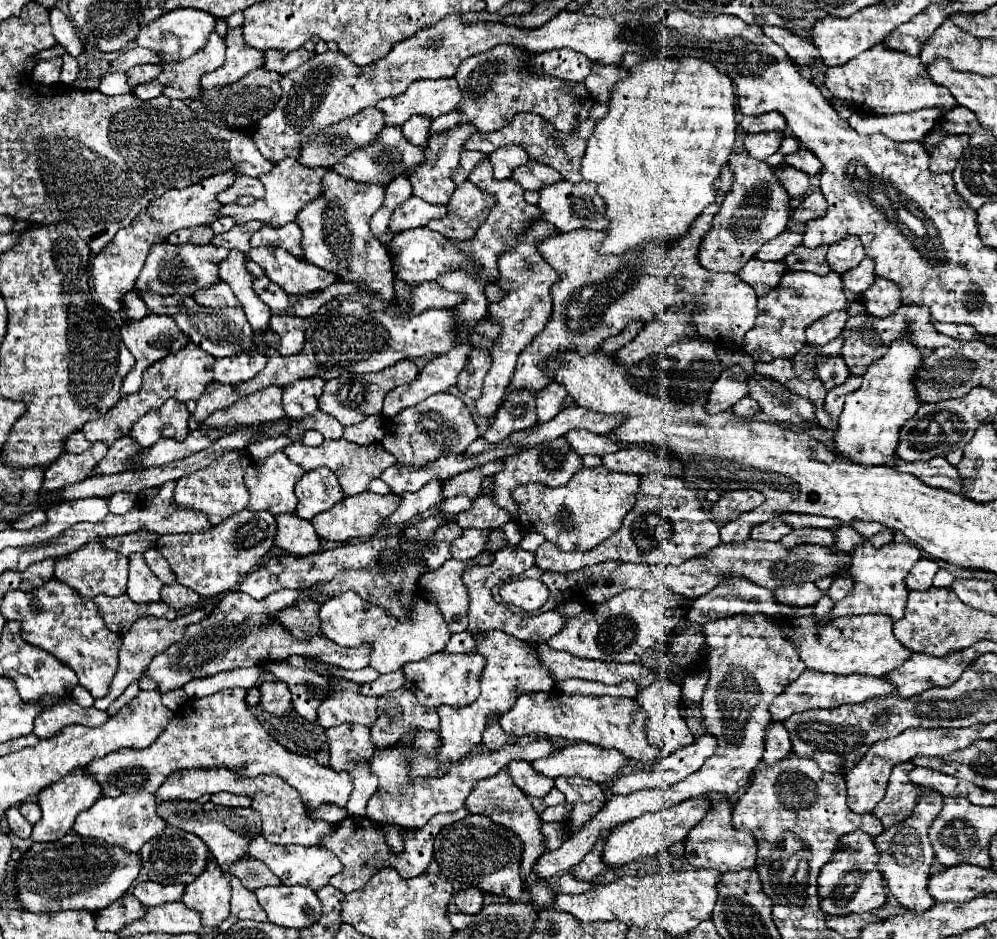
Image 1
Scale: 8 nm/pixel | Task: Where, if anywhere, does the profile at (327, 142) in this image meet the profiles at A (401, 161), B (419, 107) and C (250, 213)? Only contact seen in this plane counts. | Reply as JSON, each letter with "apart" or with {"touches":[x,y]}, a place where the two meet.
{"A":{"touches":[359,147]},"B":{"touches":[381,113]},"C":{"touches":[310,167]}}

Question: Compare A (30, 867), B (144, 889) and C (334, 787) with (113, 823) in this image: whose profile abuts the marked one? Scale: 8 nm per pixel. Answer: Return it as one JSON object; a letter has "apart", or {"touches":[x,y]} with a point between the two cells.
{"A":{"touches":[105,841]},"B":"apart","C":{"touches":[129,792]}}

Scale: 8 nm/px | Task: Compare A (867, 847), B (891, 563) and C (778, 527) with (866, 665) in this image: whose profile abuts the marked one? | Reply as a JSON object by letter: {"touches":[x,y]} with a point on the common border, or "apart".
{"A":"apart","B":{"touches":[851,614]},"C":"apart"}

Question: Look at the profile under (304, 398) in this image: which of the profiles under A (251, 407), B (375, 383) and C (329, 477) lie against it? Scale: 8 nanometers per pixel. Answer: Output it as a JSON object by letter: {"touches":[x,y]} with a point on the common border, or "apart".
{"A":{"touches":[281,402]},"B":{"touches":[320,395]},"C":"apart"}

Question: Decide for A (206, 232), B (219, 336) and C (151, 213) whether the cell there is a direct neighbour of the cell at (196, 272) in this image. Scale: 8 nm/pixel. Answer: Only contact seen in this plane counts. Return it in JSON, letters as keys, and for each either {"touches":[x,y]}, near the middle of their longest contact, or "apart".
{"A":{"touches":[188,243]},"B":{"touches":[154,292]},"C":{"touches":[145,260]}}

